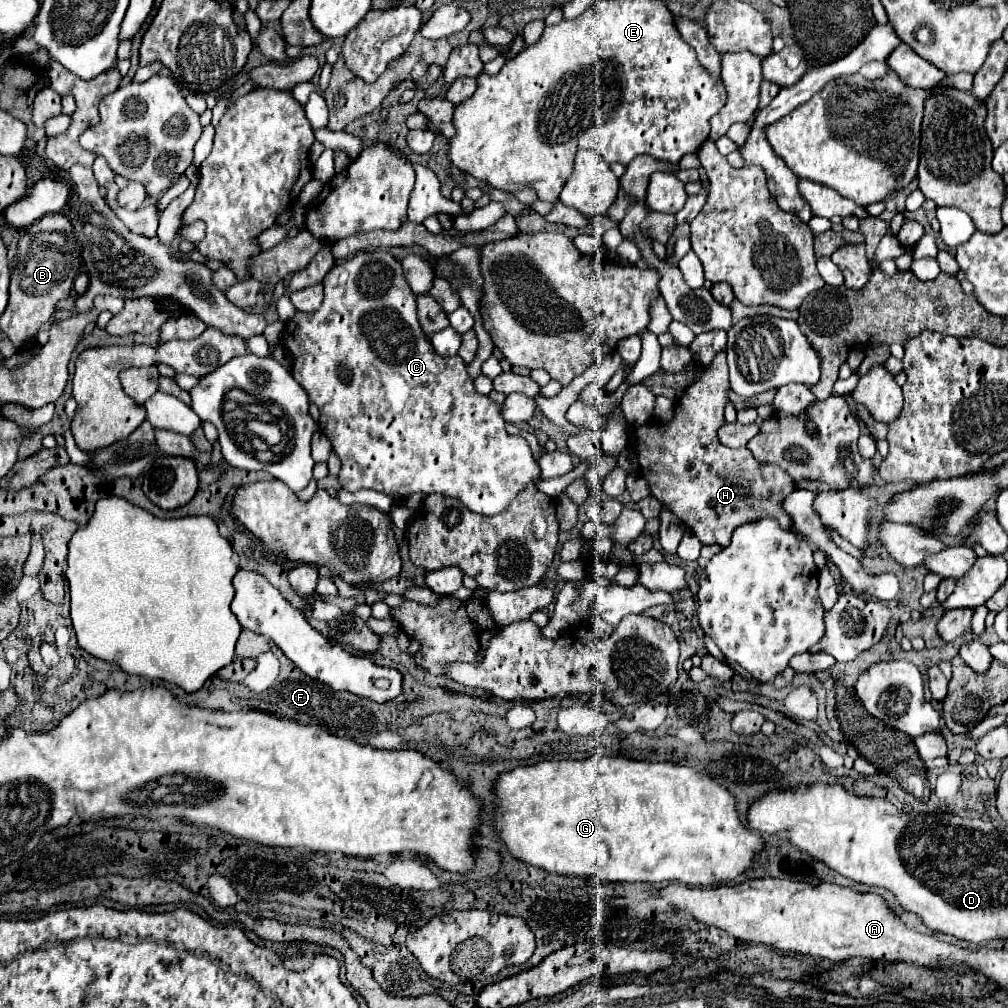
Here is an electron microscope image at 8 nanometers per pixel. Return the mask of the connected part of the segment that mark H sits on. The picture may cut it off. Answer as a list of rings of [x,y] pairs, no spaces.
[[[720,351],[702,377],[676,401],[676,415],[670,423],[642,425],[628,441],[636,449],[652,495],[660,503],[666,503],[702,545],[720,543],[722,547],[730,543],[732,531],[748,521],[772,517],[784,529],[790,529],[782,501],[794,487],[786,471],[780,471],[772,463],[758,463],[748,447],[730,449],[718,441],[716,431],[724,421],[726,401],[728,365],[726,353]]]

